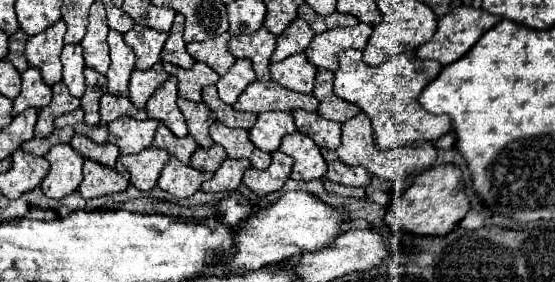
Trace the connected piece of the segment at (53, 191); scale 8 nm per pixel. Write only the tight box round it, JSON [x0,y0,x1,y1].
[41,144,83,198]

